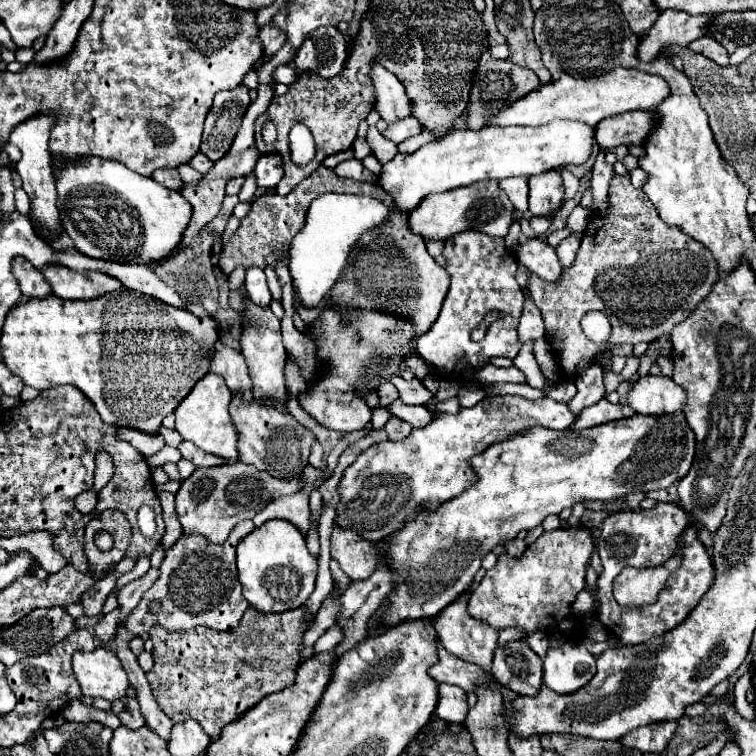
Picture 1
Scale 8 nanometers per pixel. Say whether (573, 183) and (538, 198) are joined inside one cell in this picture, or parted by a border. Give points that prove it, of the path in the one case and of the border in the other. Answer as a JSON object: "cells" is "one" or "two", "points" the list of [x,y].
{"cells":"two","points":[[560,171],[560,175],[563,177],[564,188],[562,202]]}

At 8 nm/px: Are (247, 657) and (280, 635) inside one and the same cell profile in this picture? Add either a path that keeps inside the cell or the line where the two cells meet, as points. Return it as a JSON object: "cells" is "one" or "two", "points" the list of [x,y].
{"cells":"one","points":[[266,652]]}

